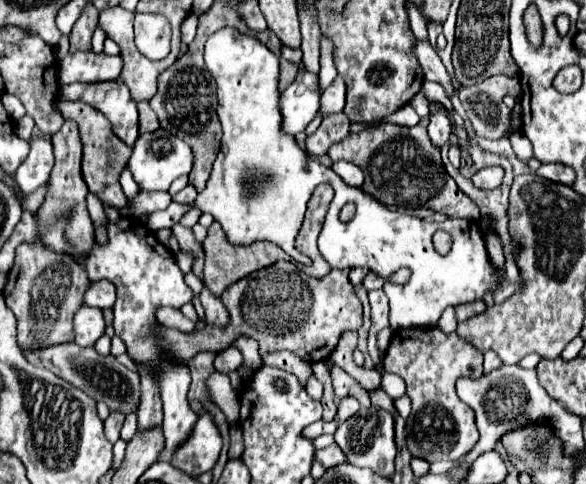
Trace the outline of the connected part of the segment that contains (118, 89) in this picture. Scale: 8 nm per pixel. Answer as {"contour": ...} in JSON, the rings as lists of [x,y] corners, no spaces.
{"contour":[[[119,80],[103,84],[69,84],[59,90],[61,100],[83,100],[103,112],[111,124],[113,132],[133,148],[139,138],[137,106],[129,94],[129,88]]]}

